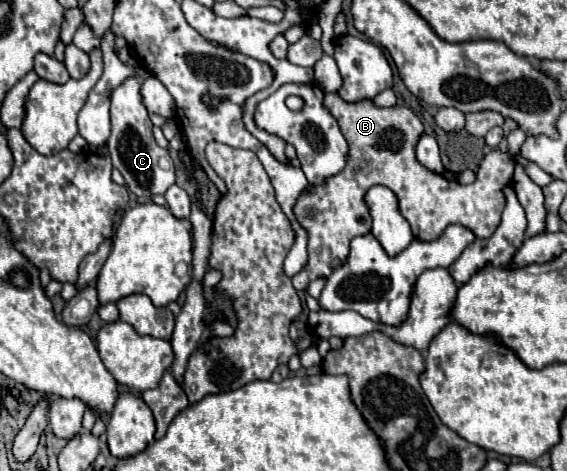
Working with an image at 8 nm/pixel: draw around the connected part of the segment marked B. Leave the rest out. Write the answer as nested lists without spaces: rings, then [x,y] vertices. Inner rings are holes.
[[[326,94],[324,108],[340,124],[348,142],[348,156],[344,170],[322,184],[304,190],[294,204],[294,216],[308,232],[308,262],[292,278],[294,284],[300,284],[302,292],[314,278],[328,278],[346,262],[352,238],[370,232],[372,218],[364,206],[364,194],[374,184],[390,186],[398,198],[400,213],[409,222],[412,234],[418,240],[436,240],[450,224],[466,226],[476,234],[476,238],[490,238],[494,234],[506,202],[504,188],[512,184],[514,176],[514,160],[508,152],[498,148],[490,150],[480,162],[476,182],[464,186],[428,170],[416,160],[414,148],[424,134],[424,126],[408,106],[378,108],[372,100],[350,104],[338,94]],[[310,200],[314,200],[314,218],[308,218],[306,214],[306,208],[312,204]]]

